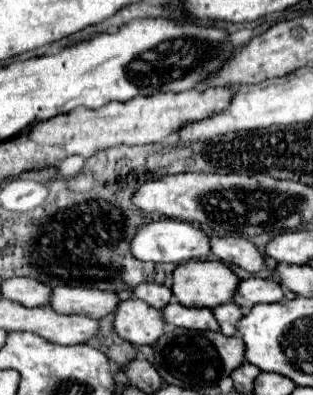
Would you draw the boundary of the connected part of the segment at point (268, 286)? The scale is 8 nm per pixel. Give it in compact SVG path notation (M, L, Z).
M249 278L249 280L241 280L233 302L239 304L245 310L251 310L255 304L261 302L281 302L285 298L283 286L279 286L279 282L267 278Z

